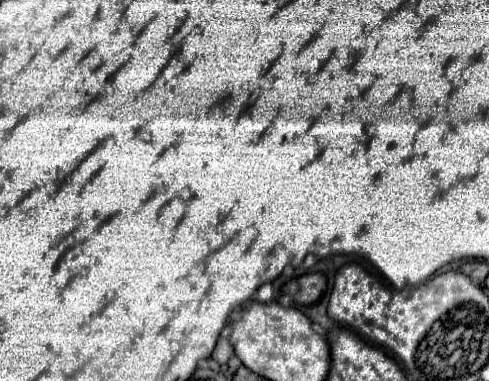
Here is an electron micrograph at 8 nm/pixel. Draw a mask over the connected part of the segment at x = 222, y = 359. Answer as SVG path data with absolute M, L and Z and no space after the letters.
M218 338L218 344L212 352L212 358L218 362L218 364L226 364L228 358L234 356L234 348L230 346L230 342L226 338Z

